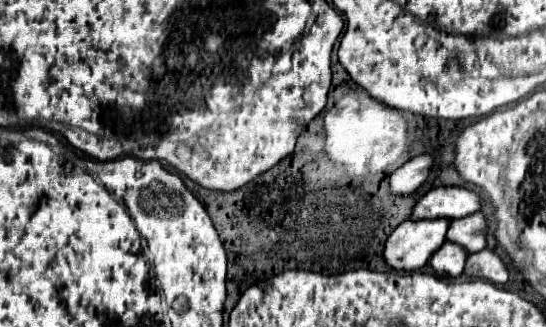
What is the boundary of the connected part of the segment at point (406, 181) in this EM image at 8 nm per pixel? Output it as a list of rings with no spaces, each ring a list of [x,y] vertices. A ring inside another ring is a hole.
[[[418,155],[414,159],[410,159],[408,163],[404,163],[400,169],[396,169],[388,177],[390,193],[396,197],[404,197],[404,195],[414,193],[426,181],[430,167],[432,167],[430,155]]]

